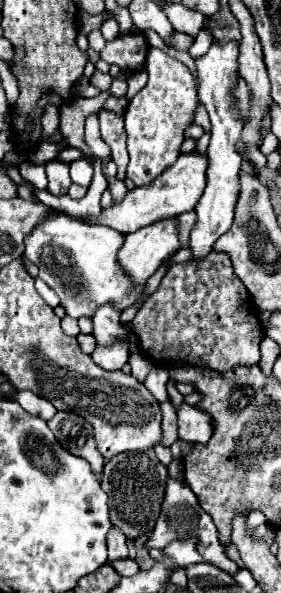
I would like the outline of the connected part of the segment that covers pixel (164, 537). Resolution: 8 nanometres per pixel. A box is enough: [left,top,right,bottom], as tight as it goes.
[144,476,238,572]

